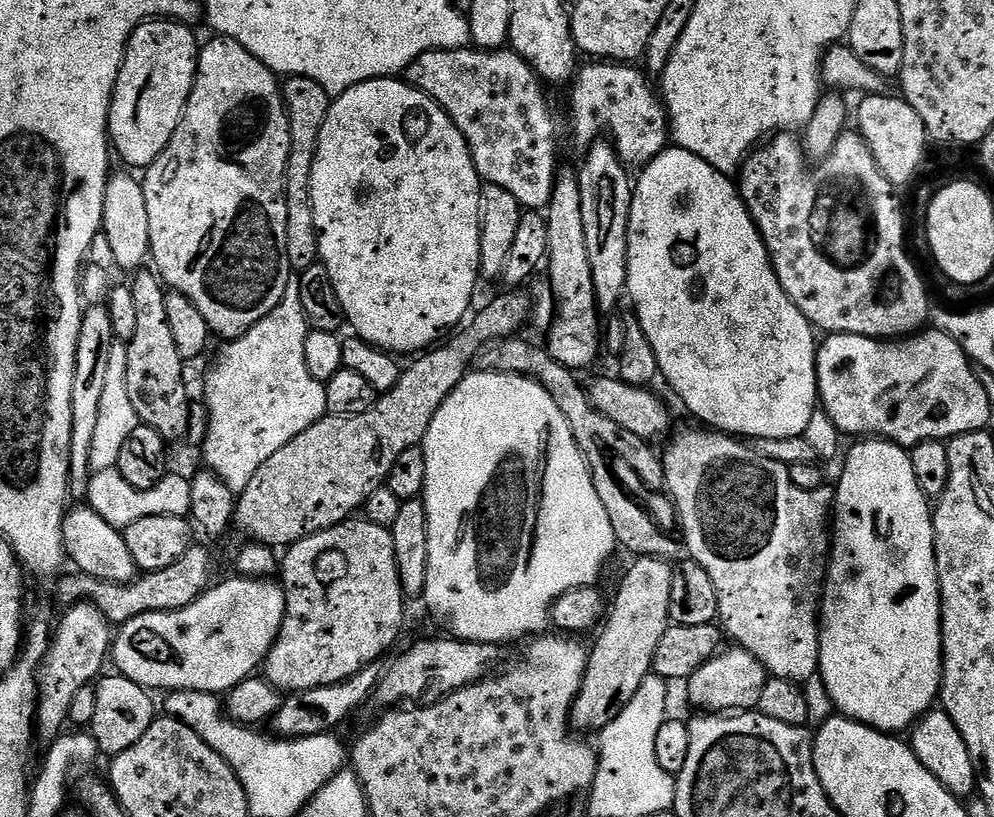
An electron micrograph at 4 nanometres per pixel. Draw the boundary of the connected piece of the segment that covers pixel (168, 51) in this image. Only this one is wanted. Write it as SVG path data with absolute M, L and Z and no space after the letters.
M153 18L144 21L134 30L128 43L128 49L122 62L122 70L118 74L118 82L114 86L112 105L108 115L108 135L111 147L129 164L127 167L146 170L161 156L174 138L174 130L178 130L180 119L184 116L184 108L192 93L196 81L196 59L200 56L201 45L196 44L196 36L191 27L171 18Z

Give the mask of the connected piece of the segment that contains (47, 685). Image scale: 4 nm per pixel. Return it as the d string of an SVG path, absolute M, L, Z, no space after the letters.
M77 602L67 611L57 630L55 627L46 658L38 669L36 720L39 739L41 736L45 742L57 740L65 731L74 697L78 695L78 690L82 690L82 686L93 683L105 671L104 660L106 664L114 643L113 625L109 624L95 602Z

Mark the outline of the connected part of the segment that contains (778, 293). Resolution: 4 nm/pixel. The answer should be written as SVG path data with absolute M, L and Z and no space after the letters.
M675 146L665 148L662 154L654 157L649 164L643 165L644 172L634 180L632 205L630 206L630 226L628 227L628 291L627 299L632 299L636 321L642 326L650 346L654 346L654 358L658 358L660 376L672 387L672 392L701 420L701 425L727 434L733 438L749 438L753 441L762 438L794 438L803 436L810 418L818 410L816 391L816 350L817 333L812 324L804 317L802 310L794 306L790 294L782 290L778 274L768 257L764 239L756 228L754 218L740 196L739 187L732 184L725 173L714 170L702 158Z

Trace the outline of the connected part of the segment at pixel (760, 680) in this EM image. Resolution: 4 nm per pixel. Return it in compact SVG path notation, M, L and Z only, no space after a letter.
M739 646L725 647L706 666L702 666L686 682L688 700L708 714L739 714L760 707L762 686L770 679L767 670L745 648Z

